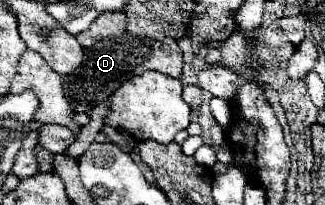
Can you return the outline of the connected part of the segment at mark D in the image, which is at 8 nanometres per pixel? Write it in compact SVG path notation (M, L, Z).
M119 34L113 38L105 38L95 42L89 48L83 48L83 64L69 76L63 76L63 90L75 112L89 114L95 106L99 106L125 78L141 74L145 70L157 70L171 78L181 78L183 74L183 56L173 38L151 40L139 38L131 34Z

